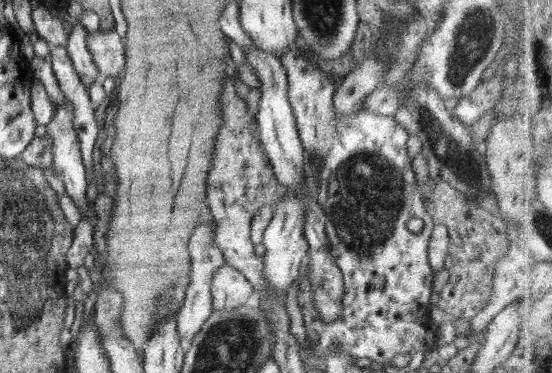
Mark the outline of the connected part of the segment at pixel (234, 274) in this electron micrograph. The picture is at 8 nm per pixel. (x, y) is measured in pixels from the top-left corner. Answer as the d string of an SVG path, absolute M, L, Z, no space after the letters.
M226 262L213 274L210 290L214 312L238 310L254 297L252 283L245 274Z

